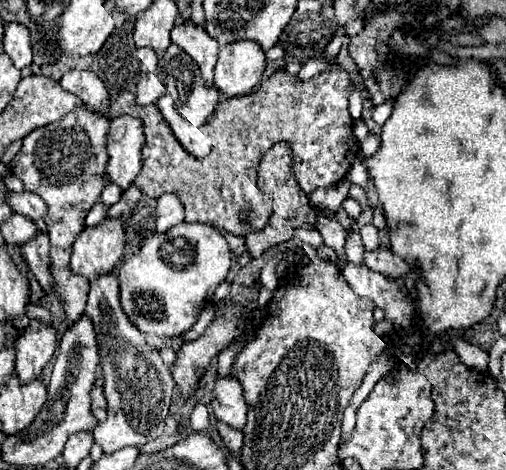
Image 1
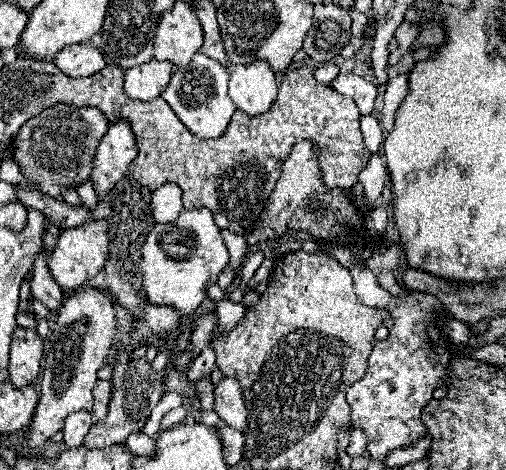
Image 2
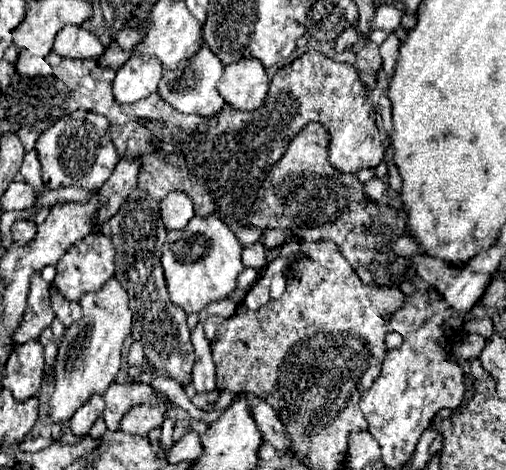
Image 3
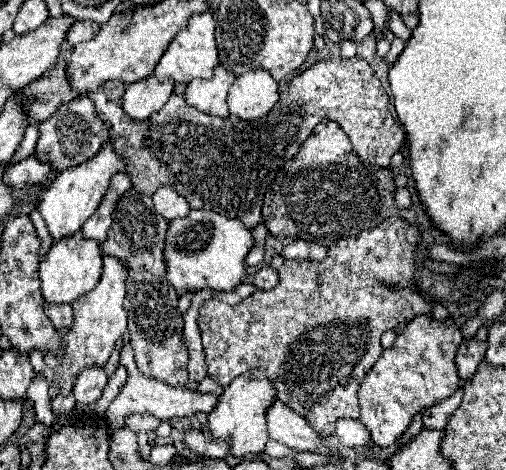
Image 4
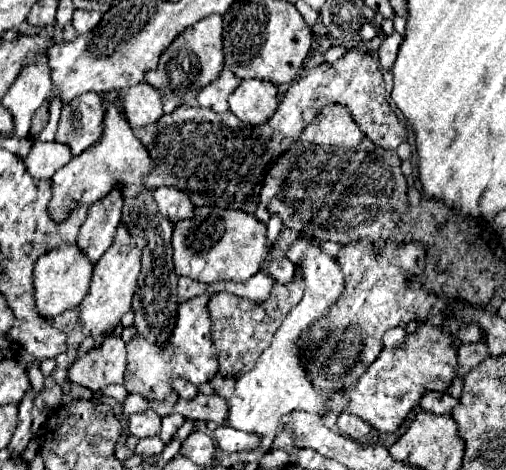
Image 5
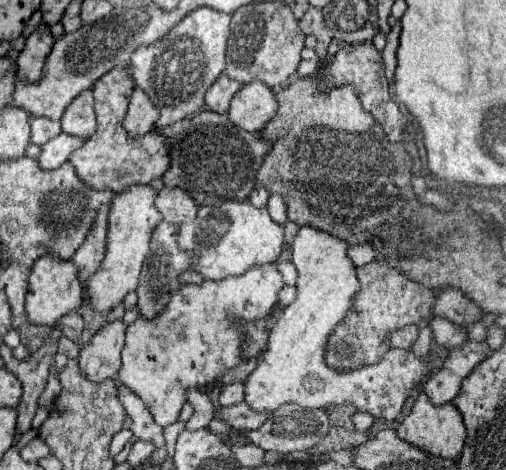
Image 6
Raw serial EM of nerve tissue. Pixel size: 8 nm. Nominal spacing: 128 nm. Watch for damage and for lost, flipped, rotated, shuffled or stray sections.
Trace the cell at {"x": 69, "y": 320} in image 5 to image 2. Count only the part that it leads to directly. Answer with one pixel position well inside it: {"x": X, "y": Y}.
{"x": 42, "y": 285}

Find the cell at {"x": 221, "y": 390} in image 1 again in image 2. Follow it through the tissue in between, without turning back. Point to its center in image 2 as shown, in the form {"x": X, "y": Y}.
{"x": 229, "y": 401}

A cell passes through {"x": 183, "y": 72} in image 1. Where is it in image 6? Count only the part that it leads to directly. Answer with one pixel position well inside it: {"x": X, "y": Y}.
{"x": 219, "y": 96}

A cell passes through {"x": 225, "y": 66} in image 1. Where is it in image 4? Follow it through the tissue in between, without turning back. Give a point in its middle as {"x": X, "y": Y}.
{"x": 254, "y": 94}

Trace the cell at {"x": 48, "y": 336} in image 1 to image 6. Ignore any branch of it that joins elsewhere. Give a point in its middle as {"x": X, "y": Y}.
{"x": 1, "y": 390}

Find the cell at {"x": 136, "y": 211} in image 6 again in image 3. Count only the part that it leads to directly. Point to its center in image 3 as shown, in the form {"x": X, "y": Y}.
{"x": 89, "y": 357}

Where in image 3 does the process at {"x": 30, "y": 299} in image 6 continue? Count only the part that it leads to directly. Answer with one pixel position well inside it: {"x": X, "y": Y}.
{"x": 89, "y": 265}

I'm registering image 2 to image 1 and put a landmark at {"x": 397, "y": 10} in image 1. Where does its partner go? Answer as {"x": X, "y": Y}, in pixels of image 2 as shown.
{"x": 400, "y": 20}

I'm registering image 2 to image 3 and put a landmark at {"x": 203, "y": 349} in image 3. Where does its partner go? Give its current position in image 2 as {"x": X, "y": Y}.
{"x": 193, "y": 347}

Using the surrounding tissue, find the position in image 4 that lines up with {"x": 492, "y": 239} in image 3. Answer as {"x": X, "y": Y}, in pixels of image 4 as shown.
{"x": 501, "y": 245}

